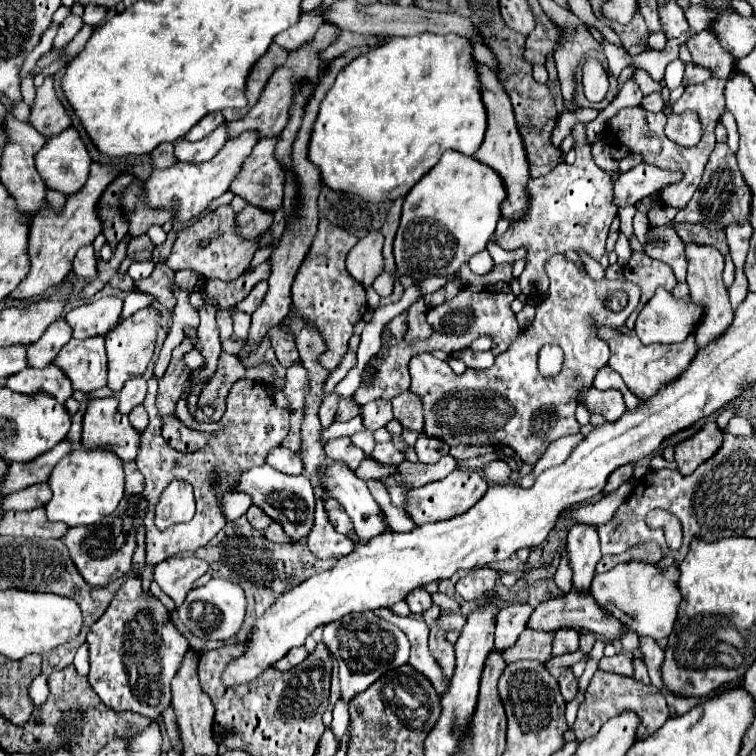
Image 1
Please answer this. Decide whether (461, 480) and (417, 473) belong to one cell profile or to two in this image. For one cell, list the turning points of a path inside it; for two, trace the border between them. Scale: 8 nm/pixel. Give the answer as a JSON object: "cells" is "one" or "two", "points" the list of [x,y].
{"cells":"two","points":[[412,490],[433,481],[440,481],[451,471],[458,468]]}

